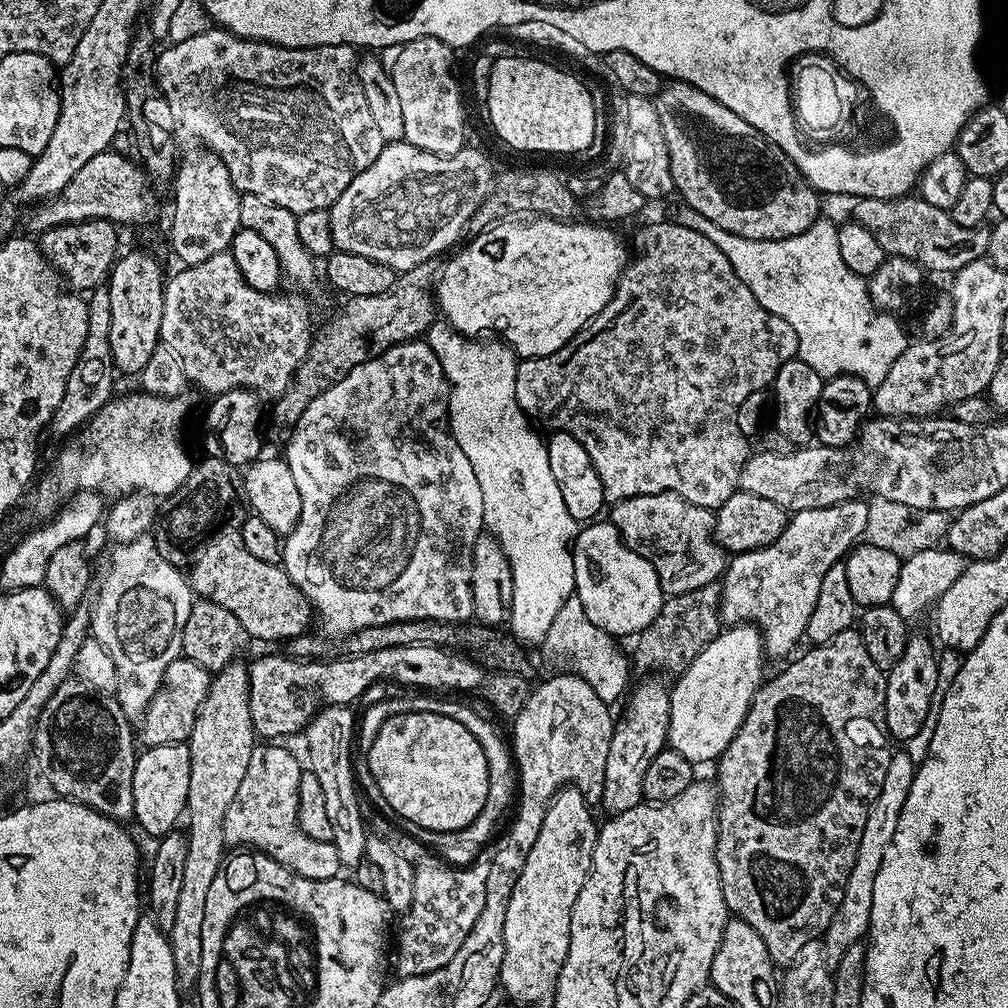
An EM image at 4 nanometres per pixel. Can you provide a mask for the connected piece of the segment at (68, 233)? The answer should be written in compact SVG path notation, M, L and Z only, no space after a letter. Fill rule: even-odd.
M83 220L77 224L54 226L50 230L39 233L40 251L52 263L52 267L60 271L66 283L73 290L96 290L107 281L112 274L112 265L118 259L116 252L117 225L111 220Z

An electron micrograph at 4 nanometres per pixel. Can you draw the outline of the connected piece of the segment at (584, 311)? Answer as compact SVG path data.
M509 218L503 222L497 222L485 227L483 230L477 231L475 233L476 237L449 264L445 268L441 267L439 269L438 279L434 285L436 303L438 305L439 315L464 336L480 338L485 334L495 334L516 353L517 357L549 356L550 354L554 354L554 350L562 350L562 346L566 346L566 342L570 342L570 338L574 338L574 334L582 331L610 302L610 298L616 292L616 283L620 280L621 274L623 274L626 265L629 263L630 252L628 256L628 252L624 249L624 244L620 241L620 236L616 233L616 230L608 226L601 226L596 222L576 224L567 220L528 218L525 219L528 221L523 224L520 220L523 219Z

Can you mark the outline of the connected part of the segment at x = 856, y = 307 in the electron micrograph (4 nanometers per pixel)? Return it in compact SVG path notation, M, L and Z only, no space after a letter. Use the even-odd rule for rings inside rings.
M677 203L675 223L682 226L690 226L690 230L698 230L698 234L706 234L722 254L726 254L726 262L734 266L734 274L742 278L742 282L770 310L770 314L778 314L790 326L794 326L794 334L798 338L796 356L823 376L825 380L835 376L857 376L862 378L869 386L875 386L890 374L890 366L906 350L910 343L910 337L904 333L904 328L895 319L891 312L885 312L872 303L868 293L868 281L863 276L854 274L842 262L842 254L838 250L838 224L837 221L821 218L802 234L782 238L781 240L755 240L754 238L742 238L738 234L730 234L730 230L722 230L722 226L714 226L698 210L689 208L687 204Z

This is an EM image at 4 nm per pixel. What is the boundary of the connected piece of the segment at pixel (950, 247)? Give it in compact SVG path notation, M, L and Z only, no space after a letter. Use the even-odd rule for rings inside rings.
M918 194L898 198L859 198L852 208L851 219L866 226L870 234L878 238L878 243L888 256L901 256L913 260L921 268L932 272L955 274L962 266L975 260L983 260L988 255L990 231L987 227L971 228L958 226L951 211L930 206Z

